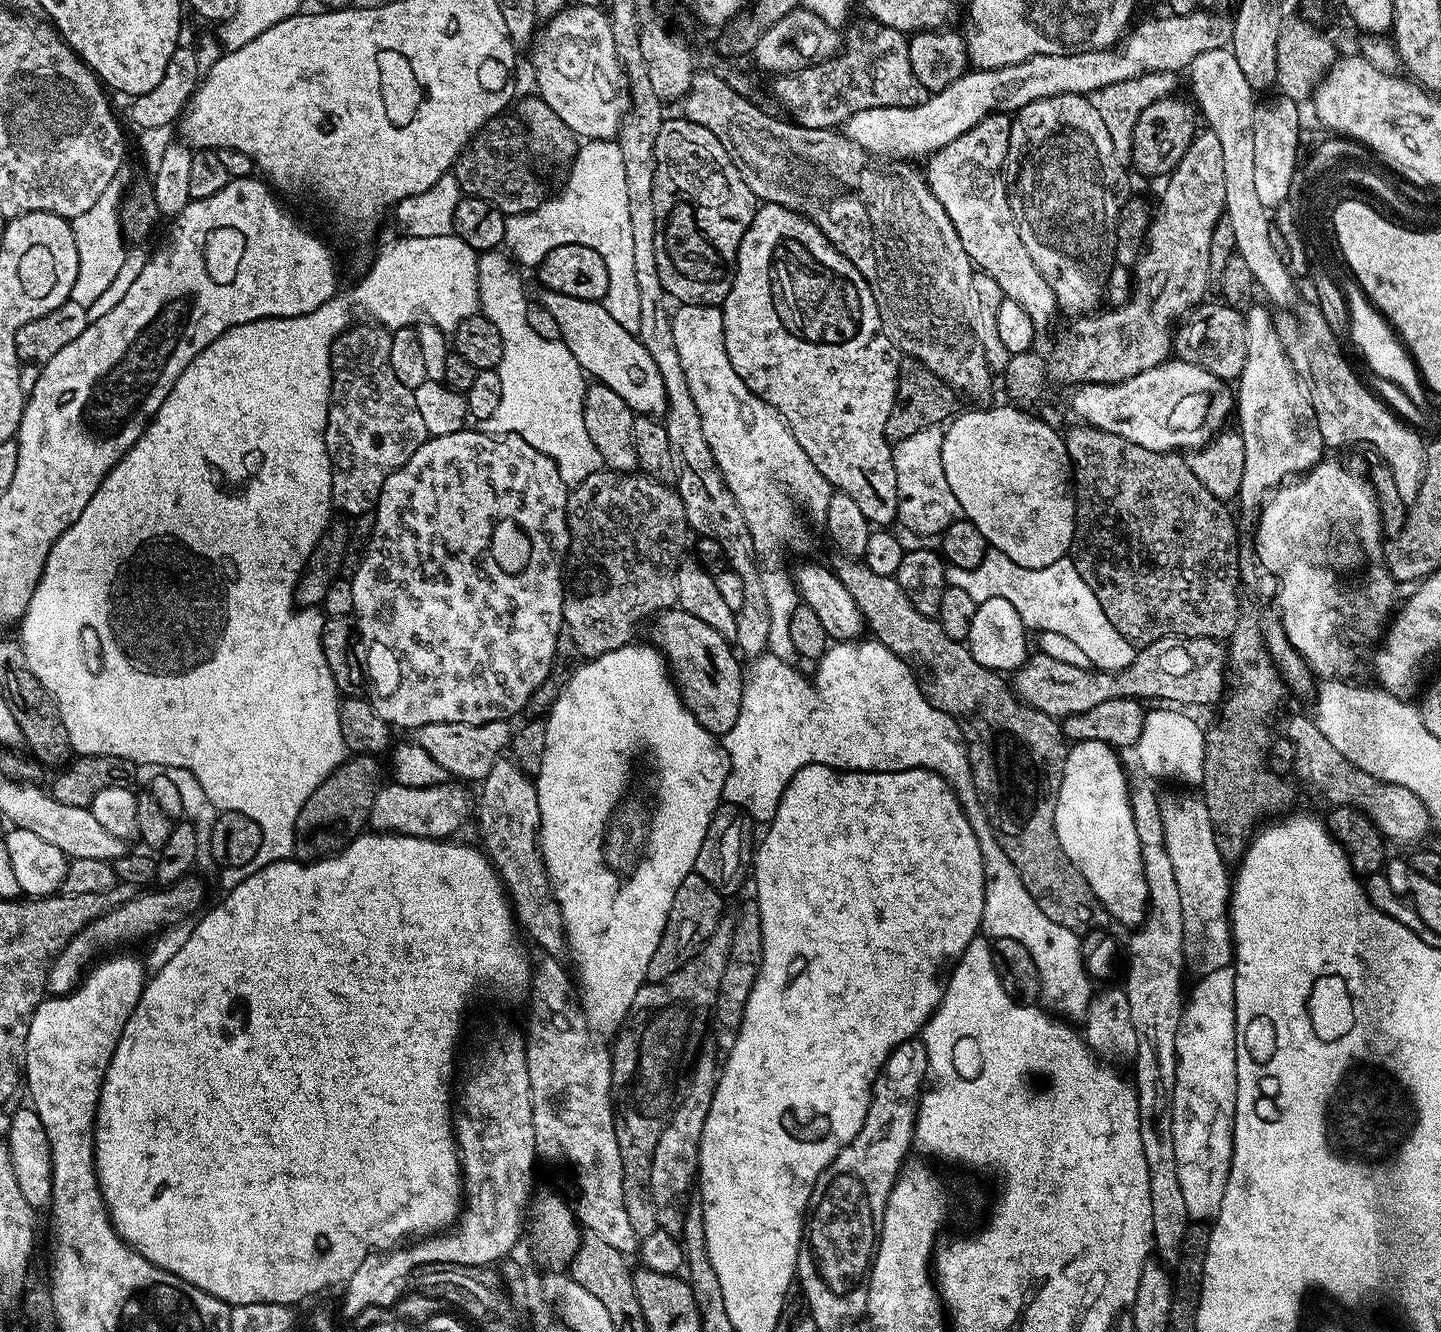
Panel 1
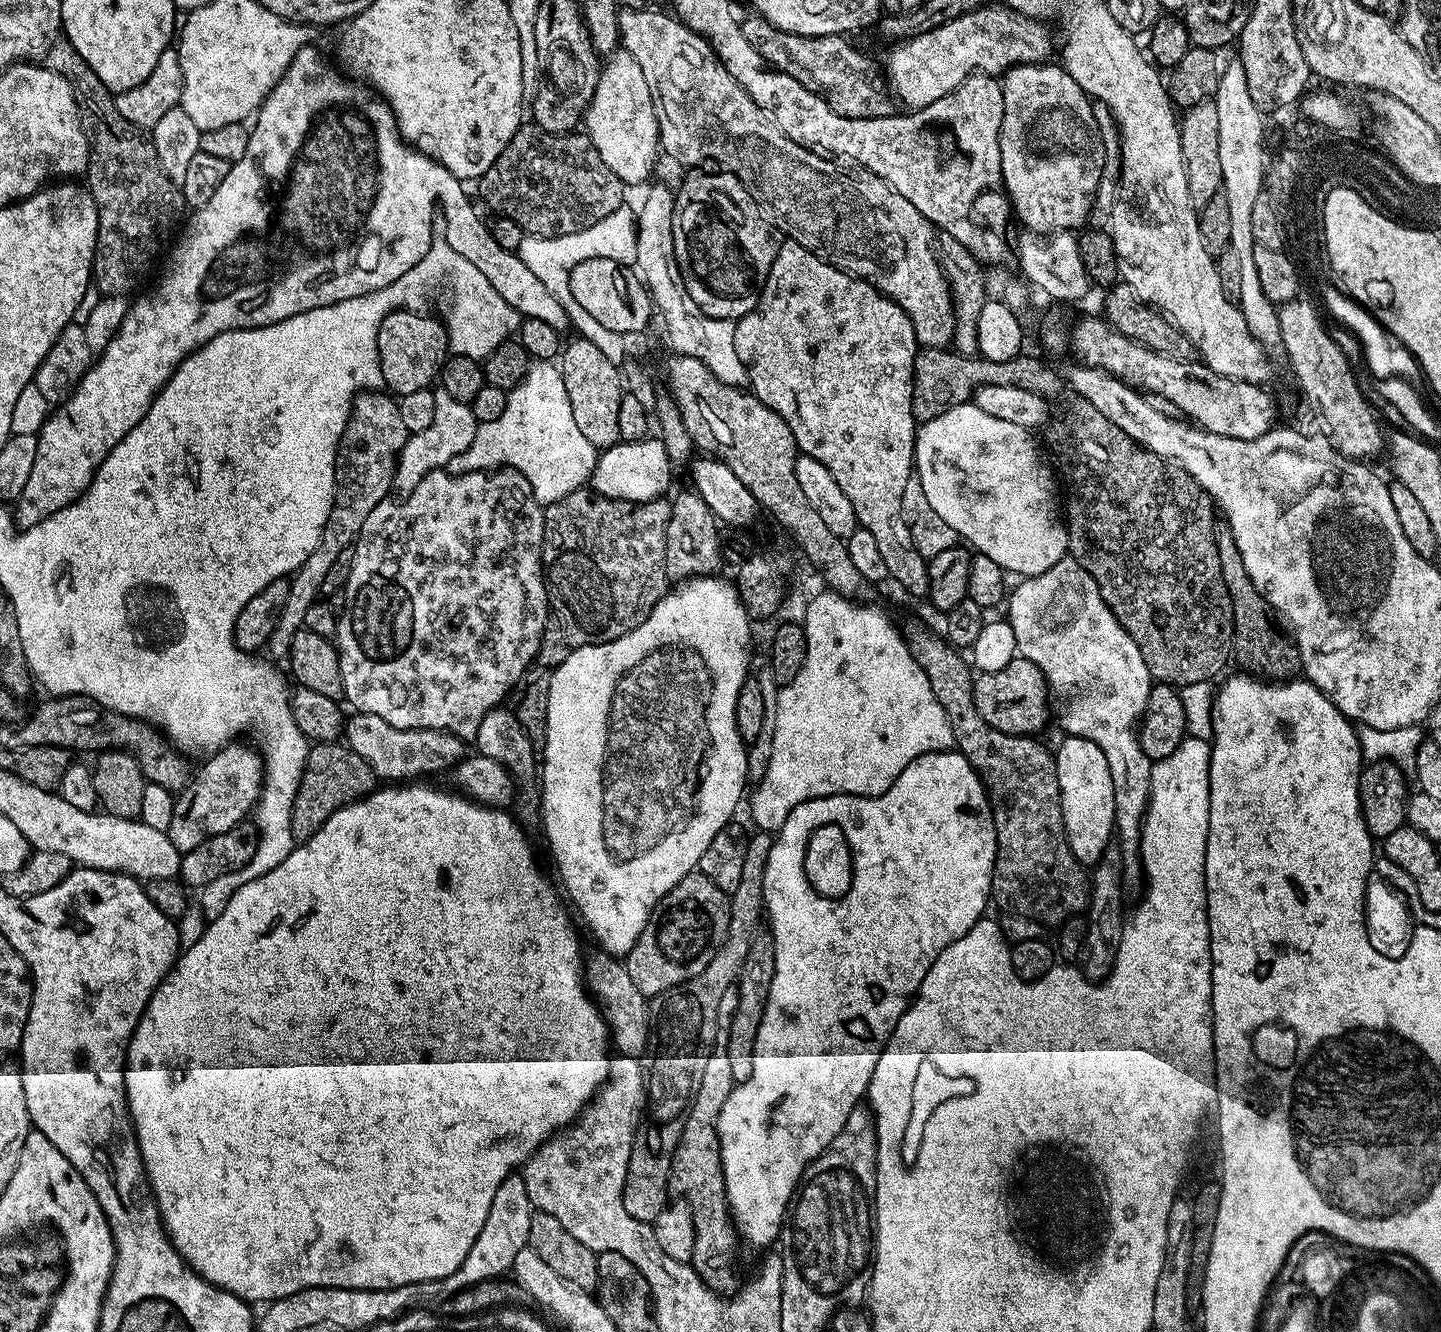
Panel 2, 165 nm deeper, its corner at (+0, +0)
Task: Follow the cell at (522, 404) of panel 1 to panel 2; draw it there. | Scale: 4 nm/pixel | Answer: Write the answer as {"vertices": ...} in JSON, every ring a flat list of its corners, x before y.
{"vertices":[[536,362,529,367,522,382,508,393,508,405,502,410,502,418,494,418,494,422,486,422,477,427,474,442,458,458,448,463,447,471,453,474,466,472,486,472,507,466,521,472,528,480,528,487,536,503,547,506,566,498,566,494,579,492,592,479,592,471,596,465,598,449,590,446,586,438,582,438,582,430,574,423,574,413,570,410,570,398,566,398,566,386,562,382,559,367,552,362]]}

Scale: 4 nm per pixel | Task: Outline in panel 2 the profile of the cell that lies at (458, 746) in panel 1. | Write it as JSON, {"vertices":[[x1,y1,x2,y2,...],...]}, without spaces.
{"vertices":[[365,712,347,717,342,736,348,749,358,754,358,758,362,758,362,762,366,762,376,777,384,782,412,782,417,778,432,778,428,776,435,772,447,773,455,768,466,755,465,741,454,734,438,730,402,730]]}

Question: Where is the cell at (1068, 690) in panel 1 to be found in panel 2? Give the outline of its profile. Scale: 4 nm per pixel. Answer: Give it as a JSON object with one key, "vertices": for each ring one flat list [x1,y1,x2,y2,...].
{"vertices":[[1023,658,1010,661,997,672,980,672,971,681,972,705,977,714,994,730,1011,736,1031,737,1032,732,1040,732,1048,720,1048,700,1050,689,1042,670,1034,662]]}

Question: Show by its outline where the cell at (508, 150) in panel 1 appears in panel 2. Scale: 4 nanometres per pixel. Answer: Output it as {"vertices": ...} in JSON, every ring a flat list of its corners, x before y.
{"vertices":[[521,126,510,138,506,150,498,154,494,166,486,170,484,176,479,177,480,196,493,208,493,213,503,216,505,212,512,212,512,220,518,226,528,224,528,235,537,236,544,232,541,238,554,238,555,236,569,236,575,232,586,230,602,218,614,214,625,203,624,192,626,185,617,178,614,170,602,162,602,154,593,146,587,134,573,130,567,134,544,132,535,126]]}

